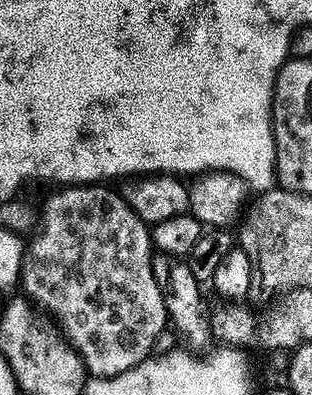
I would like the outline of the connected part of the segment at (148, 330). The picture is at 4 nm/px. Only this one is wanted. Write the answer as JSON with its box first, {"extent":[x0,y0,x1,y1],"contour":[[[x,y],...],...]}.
{"extent":[22,186,170,379],"contour":[[[64,186],[44,204],[39,224],[31,237],[32,245],[24,252],[22,273],[23,295],[41,313],[54,321],[65,340],[84,360],[89,377],[114,379],[134,370],[156,352],[160,335],[170,321],[165,289],[156,272],[136,256],[135,244],[152,244],[149,225],[138,218],[123,195],[111,192],[108,186]]]}

